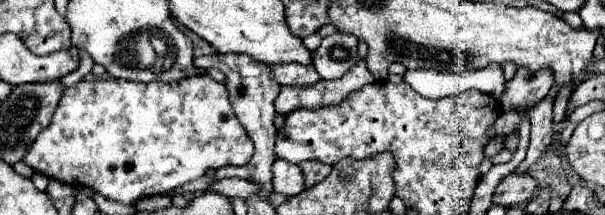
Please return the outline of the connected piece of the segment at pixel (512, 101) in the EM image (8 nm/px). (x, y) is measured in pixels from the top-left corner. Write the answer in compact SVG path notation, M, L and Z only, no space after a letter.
M517 70L513 80L507 82L507 88L499 100L501 110L519 112L523 108L535 106L537 102L541 102L547 96L551 84L553 84L553 78L551 78L549 70L541 70L537 74L529 74L527 70L525 72Z

